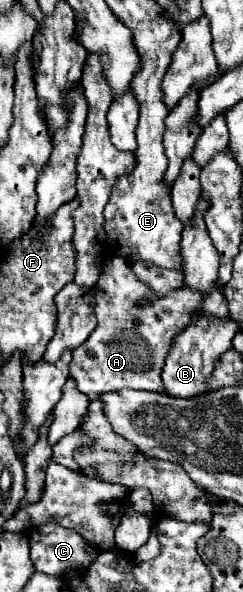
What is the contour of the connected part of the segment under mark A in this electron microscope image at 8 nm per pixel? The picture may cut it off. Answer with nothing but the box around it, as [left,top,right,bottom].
[69,256,201,398]

